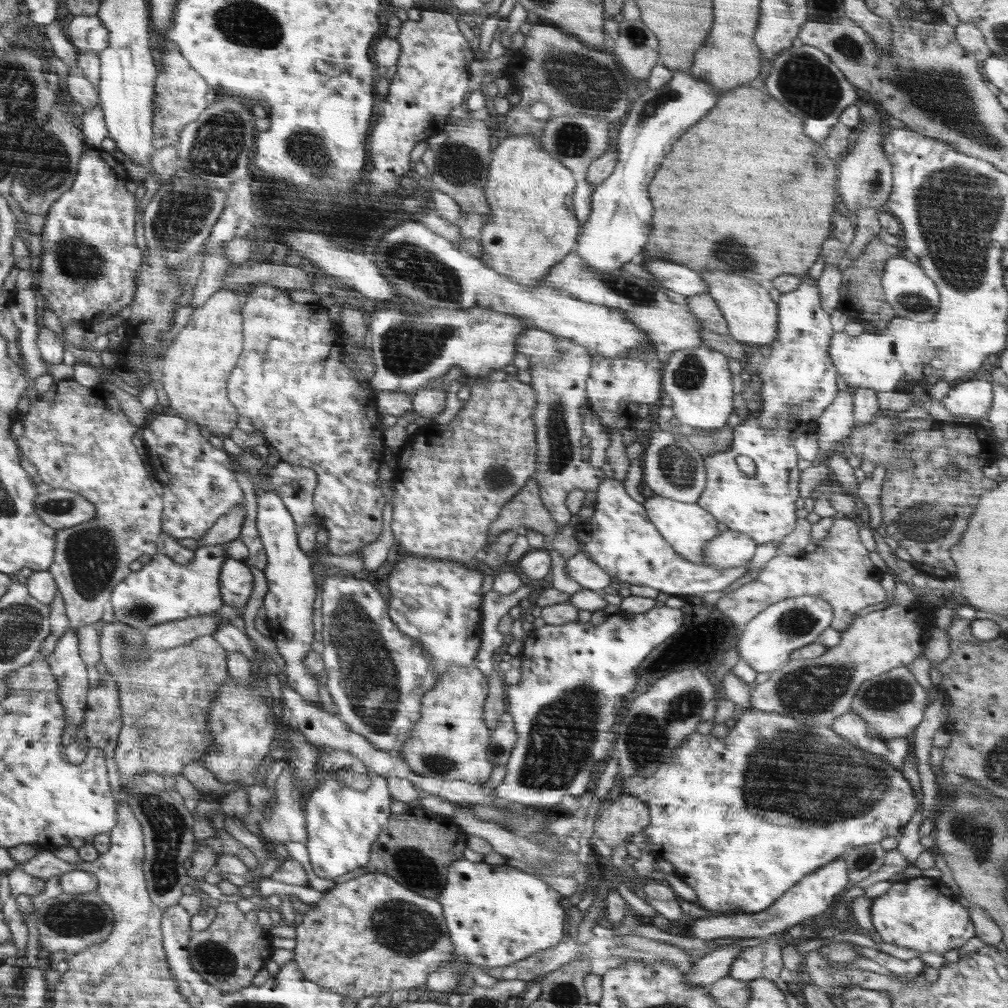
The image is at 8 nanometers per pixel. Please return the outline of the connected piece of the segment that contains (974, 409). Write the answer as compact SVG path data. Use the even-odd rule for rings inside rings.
M967 380L955 384L942 398L936 398L931 391L926 392L928 400L936 399L954 415L978 419L985 425L988 411L992 407L993 384L986 380Z

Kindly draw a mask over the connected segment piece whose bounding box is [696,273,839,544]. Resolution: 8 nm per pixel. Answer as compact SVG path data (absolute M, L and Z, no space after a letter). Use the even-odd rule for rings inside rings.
M808 273L799 275L800 285L792 292L782 293L778 300L779 336L778 340L764 347L752 348L745 361L746 374L757 374L762 379L762 392L758 401L752 405L751 412L741 418L741 423L733 428L732 446L725 452L704 457L706 468L706 486L698 498L698 503L710 512L721 527L750 535L756 544L780 541L794 529L796 522L796 500L798 496L798 462L794 443L800 435L812 432L816 422L825 414L825 410L837 399L837 368L830 354L833 329L830 314L821 306L821 292L818 282ZM746 456L754 461L756 472L748 476L740 471L736 458Z

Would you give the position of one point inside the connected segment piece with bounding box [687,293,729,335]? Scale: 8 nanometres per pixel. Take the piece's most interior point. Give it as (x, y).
(703, 306)

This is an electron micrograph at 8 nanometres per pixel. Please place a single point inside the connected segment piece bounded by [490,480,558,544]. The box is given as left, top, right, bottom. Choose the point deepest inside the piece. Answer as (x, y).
(529, 511)

